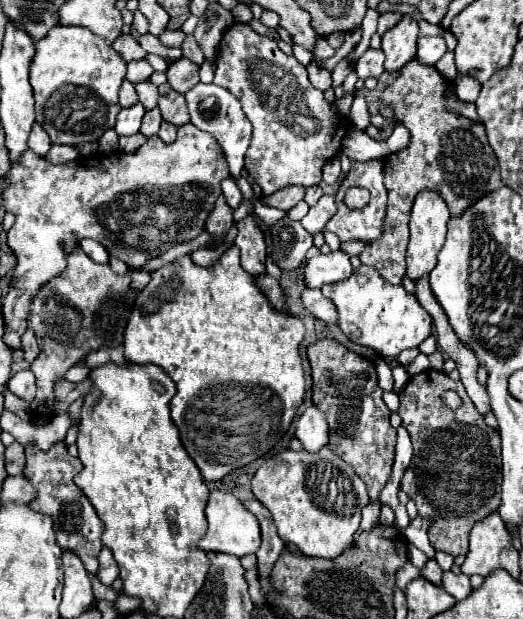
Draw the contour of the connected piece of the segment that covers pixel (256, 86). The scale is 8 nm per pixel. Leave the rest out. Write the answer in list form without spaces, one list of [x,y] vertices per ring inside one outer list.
[[[235,23],[225,33],[219,45],[213,83],[229,89],[241,101],[247,119],[253,123],[253,139],[245,155],[245,169],[261,187],[263,197],[269,197],[271,193],[289,185],[311,187],[321,183],[321,169],[329,159],[339,153],[341,139],[349,131],[349,119],[331,111],[323,93],[319,89],[313,89],[307,79],[305,67],[299,65],[293,55],[285,55],[283,51],[279,51],[273,39],[255,33],[249,25]]]

